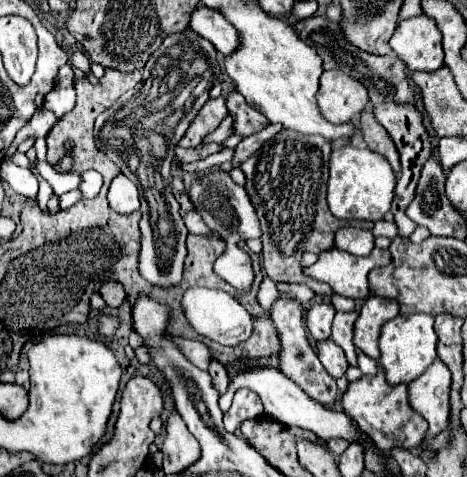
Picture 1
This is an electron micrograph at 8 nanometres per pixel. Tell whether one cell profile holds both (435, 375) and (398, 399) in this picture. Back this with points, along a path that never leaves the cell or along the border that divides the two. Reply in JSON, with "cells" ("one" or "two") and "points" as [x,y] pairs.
{"cells":"two","points":[[407,385],[410,406],[418,414],[421,414],[429,424],[428,431],[418,450]]}

